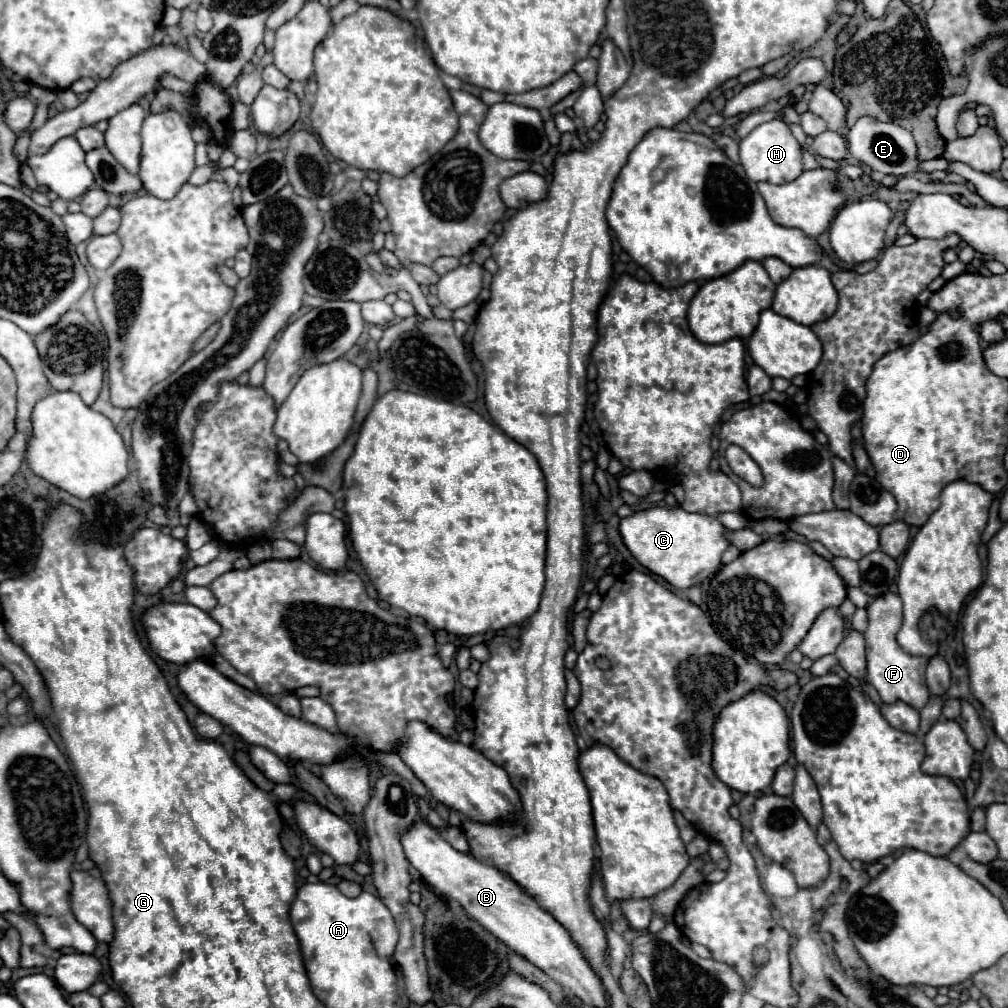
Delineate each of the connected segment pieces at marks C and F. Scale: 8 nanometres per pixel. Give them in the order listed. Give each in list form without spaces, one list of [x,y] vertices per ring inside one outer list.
[[[682,506],[640,510],[620,522],[620,534],[632,556],[650,572],[662,576],[674,588],[692,588],[706,578],[712,578],[722,562],[722,554],[728,550],[726,528],[714,518],[704,514],[690,514]]]
[[[884,594],[868,604],[868,630],[864,632],[866,638],[866,662],[868,662],[868,680],[872,680],[872,686],[878,690],[882,700],[886,704],[894,702],[906,702],[908,706],[920,710],[930,700],[928,686],[924,684],[924,672],[928,666],[928,660],[906,654],[898,642],[896,632],[902,624],[902,602],[896,594]]]

